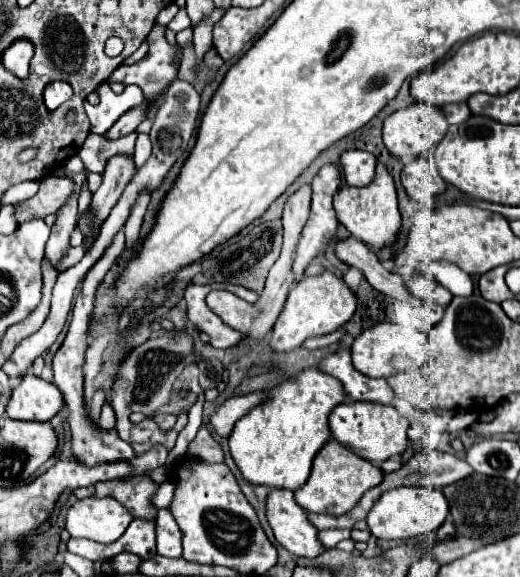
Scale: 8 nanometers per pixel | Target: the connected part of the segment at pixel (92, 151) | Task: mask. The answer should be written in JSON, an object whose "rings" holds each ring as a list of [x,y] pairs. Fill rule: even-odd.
{"rings":[[[90,133],[88,139],[78,149],[76,155],[84,161],[84,167],[88,171],[102,173],[106,161],[112,155],[134,151],[134,141],[136,141],[136,133],[130,133],[130,135],[126,135],[122,139],[116,139],[116,141],[108,141],[106,135],[94,135],[94,133]]]}

